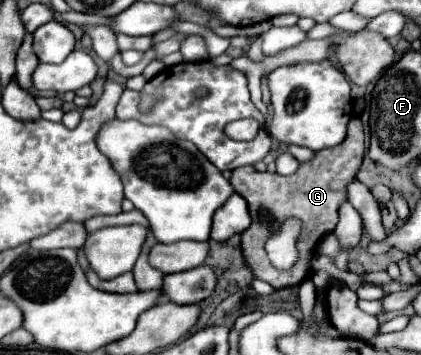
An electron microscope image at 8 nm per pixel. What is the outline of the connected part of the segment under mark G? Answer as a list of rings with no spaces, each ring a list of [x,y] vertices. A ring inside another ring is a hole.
[[[352,117],[348,123],[346,139],[336,147],[318,151],[316,157],[308,163],[302,163],[294,175],[282,177],[278,173],[274,173],[274,175],[272,173],[258,173],[250,165],[238,167],[236,171],[232,171],[230,183],[232,183],[234,191],[248,201],[248,211],[252,217],[252,225],[242,233],[240,245],[242,245],[244,261],[256,279],[270,283],[274,289],[284,289],[284,287],[296,287],[300,281],[304,281],[308,277],[308,273],[304,271],[300,261],[290,271],[278,271],[276,267],[272,267],[268,263],[268,257],[264,251],[266,239],[280,229],[280,223],[284,223],[284,219],[290,219],[290,217],[300,219],[302,233],[298,239],[298,243],[300,243],[298,251],[302,251],[304,259],[308,257],[308,263],[310,263],[310,255],[316,249],[316,243],[324,235],[332,233],[339,222],[338,210],[344,201],[348,201],[348,185],[356,179],[356,175],[360,171],[364,147],[366,145],[364,145],[362,121],[358,117]],[[302,237],[308,237],[308,241],[302,243]]]

